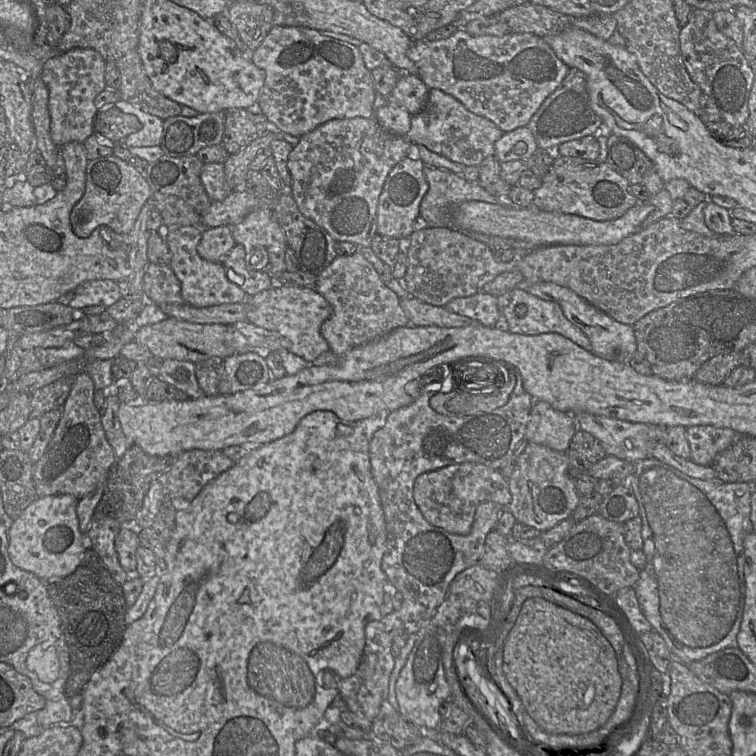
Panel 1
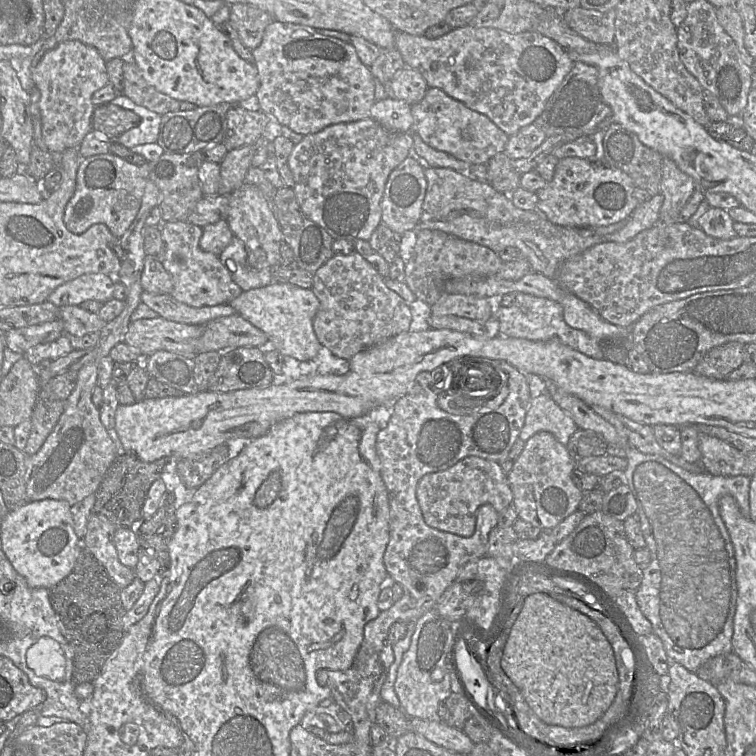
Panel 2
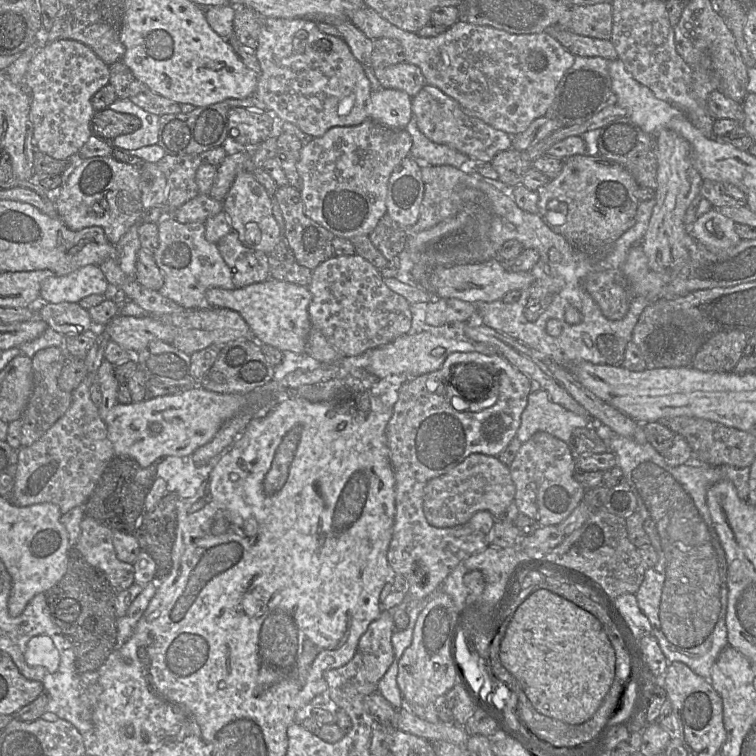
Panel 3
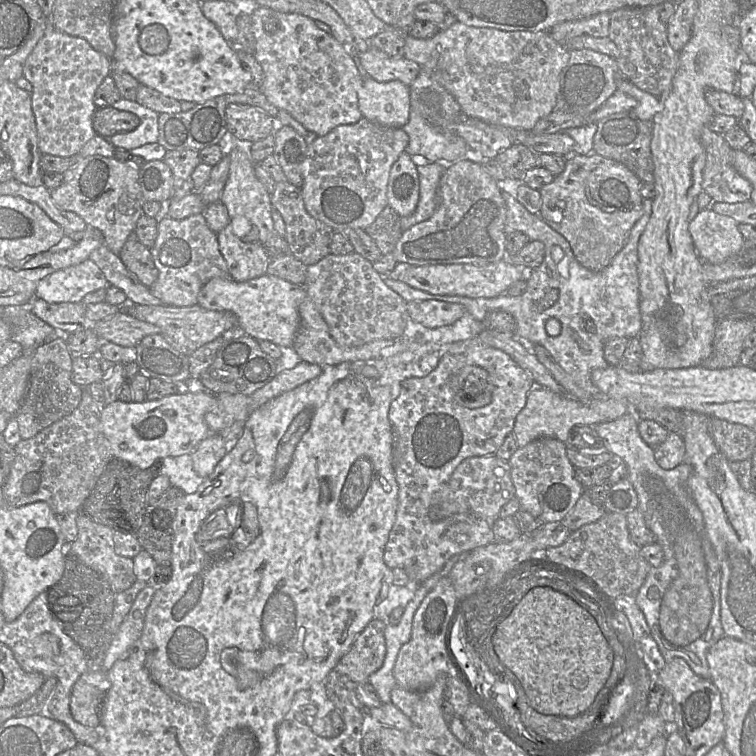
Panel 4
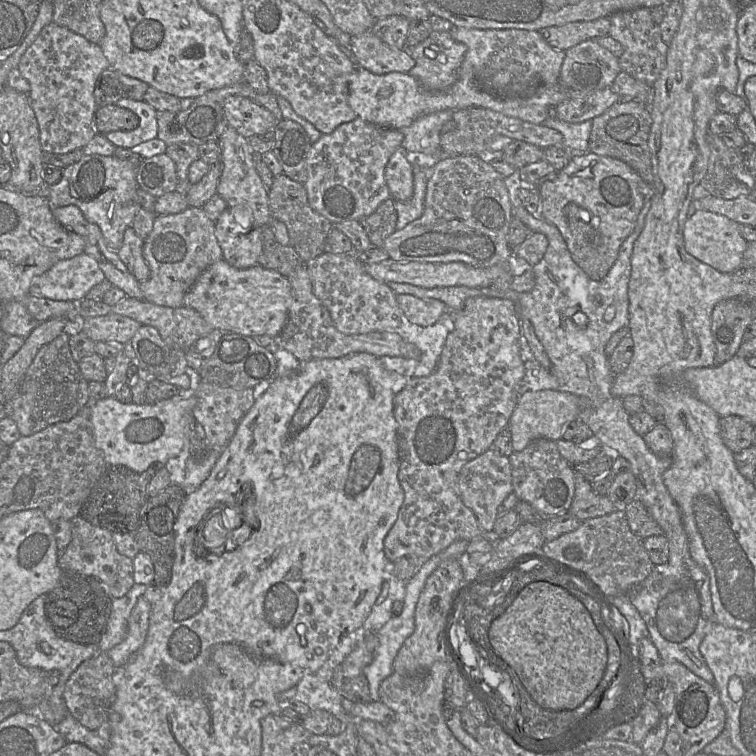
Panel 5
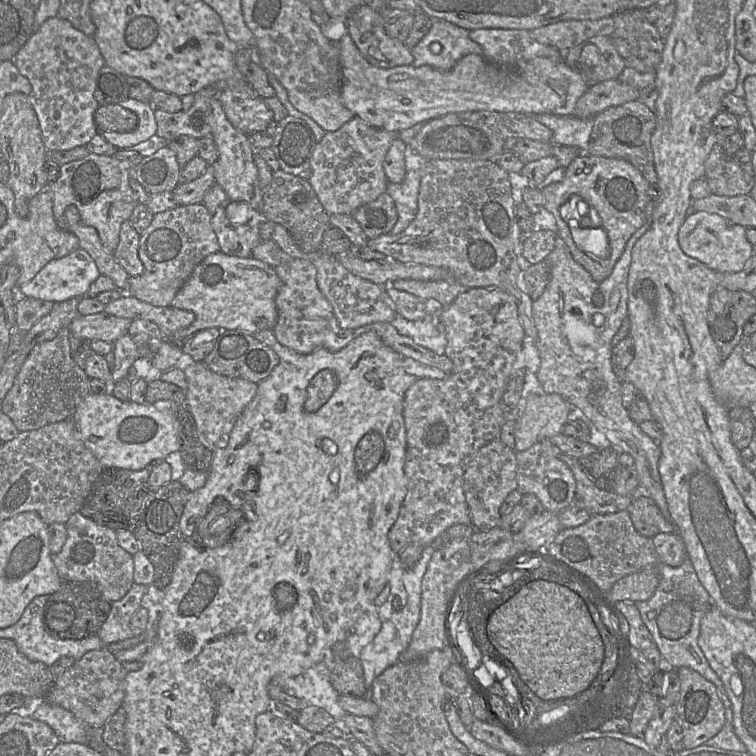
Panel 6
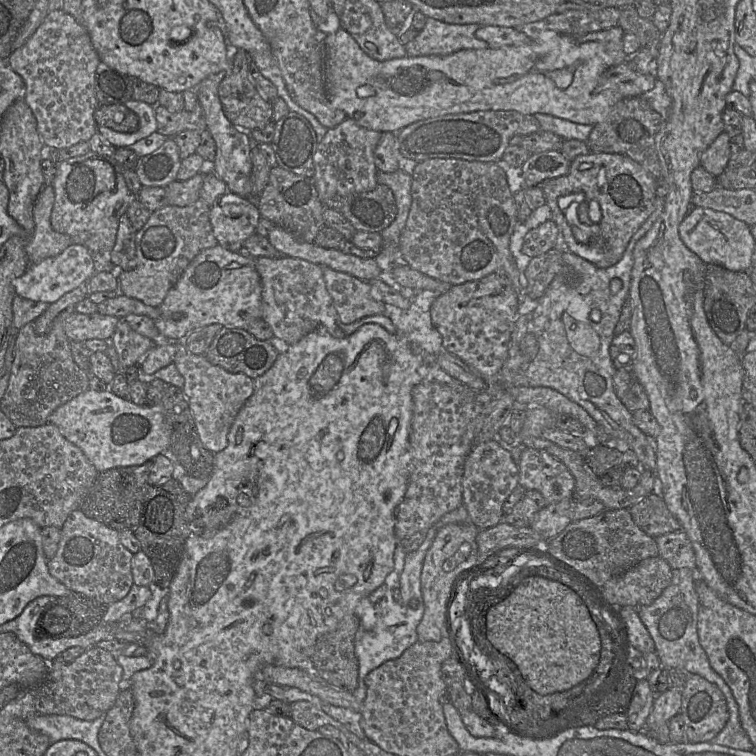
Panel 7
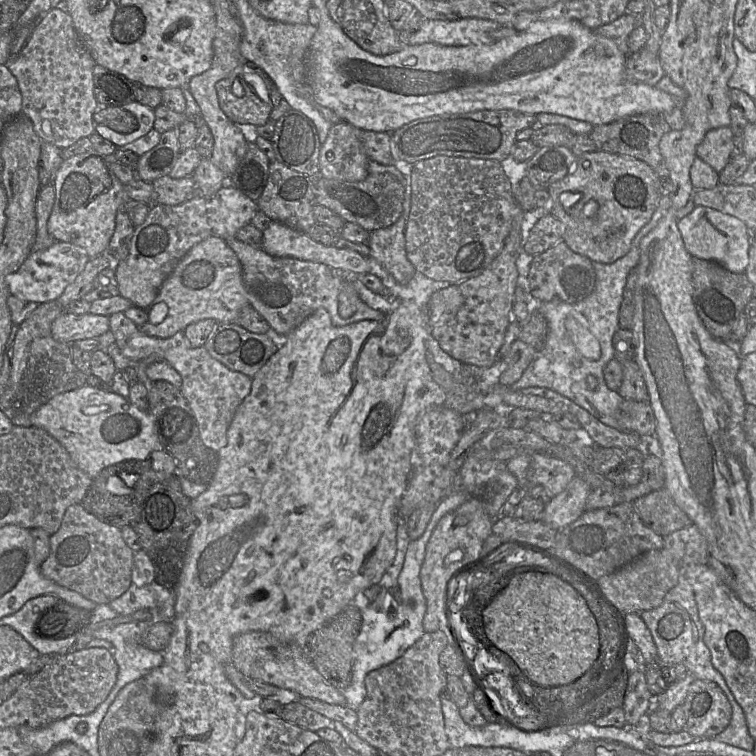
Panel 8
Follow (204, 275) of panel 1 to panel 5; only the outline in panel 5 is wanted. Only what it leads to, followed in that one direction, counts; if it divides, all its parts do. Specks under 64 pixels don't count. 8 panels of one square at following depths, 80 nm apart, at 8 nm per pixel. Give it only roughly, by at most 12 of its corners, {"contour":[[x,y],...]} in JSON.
{"contour":[[203,208],[156,216],[144,240],[146,301],[181,307],[223,259]]}

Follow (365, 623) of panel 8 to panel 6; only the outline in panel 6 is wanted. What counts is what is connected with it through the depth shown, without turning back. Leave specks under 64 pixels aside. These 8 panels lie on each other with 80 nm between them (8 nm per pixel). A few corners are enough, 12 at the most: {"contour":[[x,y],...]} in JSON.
{"contour":[[456,524],[404,570],[406,604],[382,622],[358,657],[371,700],[374,679],[398,662],[420,620],[422,579],[433,553],[472,525]]}

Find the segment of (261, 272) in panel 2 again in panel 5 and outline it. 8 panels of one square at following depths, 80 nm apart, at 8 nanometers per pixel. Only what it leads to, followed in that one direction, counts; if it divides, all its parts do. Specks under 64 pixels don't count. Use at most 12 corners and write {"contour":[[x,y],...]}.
{"contour":[[227,207],[215,222],[223,259],[232,267],[259,264],[262,229],[248,210]]}

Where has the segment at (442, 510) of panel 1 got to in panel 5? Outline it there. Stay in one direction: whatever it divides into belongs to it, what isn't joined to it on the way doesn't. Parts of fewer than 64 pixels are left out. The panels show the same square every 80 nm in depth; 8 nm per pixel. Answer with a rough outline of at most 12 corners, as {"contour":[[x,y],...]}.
{"contour":[[490,448],[459,472],[463,504],[492,534],[513,492],[509,458]]}

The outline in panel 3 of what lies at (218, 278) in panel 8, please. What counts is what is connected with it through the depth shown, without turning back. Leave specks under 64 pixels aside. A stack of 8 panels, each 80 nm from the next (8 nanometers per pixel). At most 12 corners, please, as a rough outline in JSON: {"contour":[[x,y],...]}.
{"contour":[[269,278],[211,288],[211,307],[237,311],[253,339],[305,353],[307,287]]}

